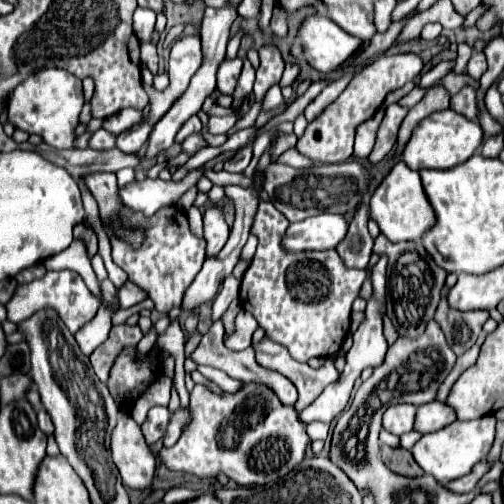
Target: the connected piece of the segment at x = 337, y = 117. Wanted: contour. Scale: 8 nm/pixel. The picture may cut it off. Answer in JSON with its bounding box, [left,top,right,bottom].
[297,52,423,164]

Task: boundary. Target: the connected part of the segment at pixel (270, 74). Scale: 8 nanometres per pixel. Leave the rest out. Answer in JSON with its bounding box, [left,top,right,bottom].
[253,44,285,102]

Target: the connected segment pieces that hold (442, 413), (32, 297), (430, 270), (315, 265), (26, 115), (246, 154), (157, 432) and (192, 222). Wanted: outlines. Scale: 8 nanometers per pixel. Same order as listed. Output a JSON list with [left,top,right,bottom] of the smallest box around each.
[[415,402,457,434],[5,270,99,334],[373,234,447,338],[239,202,367,362],[7,68,85,150],[225,150,251,172],[141,406,169,444],[185,206,203,238]]

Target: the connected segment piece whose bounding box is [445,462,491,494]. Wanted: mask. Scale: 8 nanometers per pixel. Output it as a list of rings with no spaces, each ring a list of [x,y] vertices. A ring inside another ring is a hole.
[[[479,462],[467,476],[463,476],[463,478],[459,478],[459,480],[451,480],[451,482],[447,482],[445,484],[445,488],[447,490],[453,490],[453,492],[473,492],[473,488],[475,488],[475,484],[479,482],[479,478],[489,470],[491,466],[487,464],[487,462]]]

